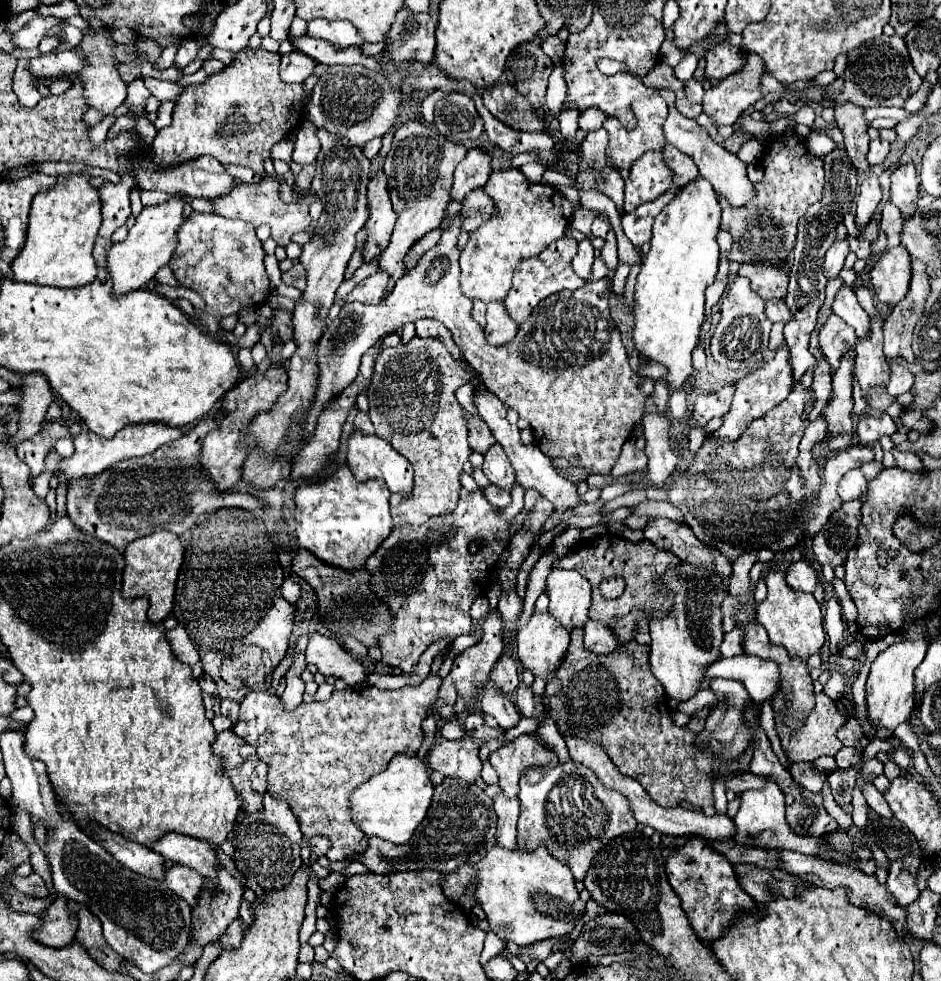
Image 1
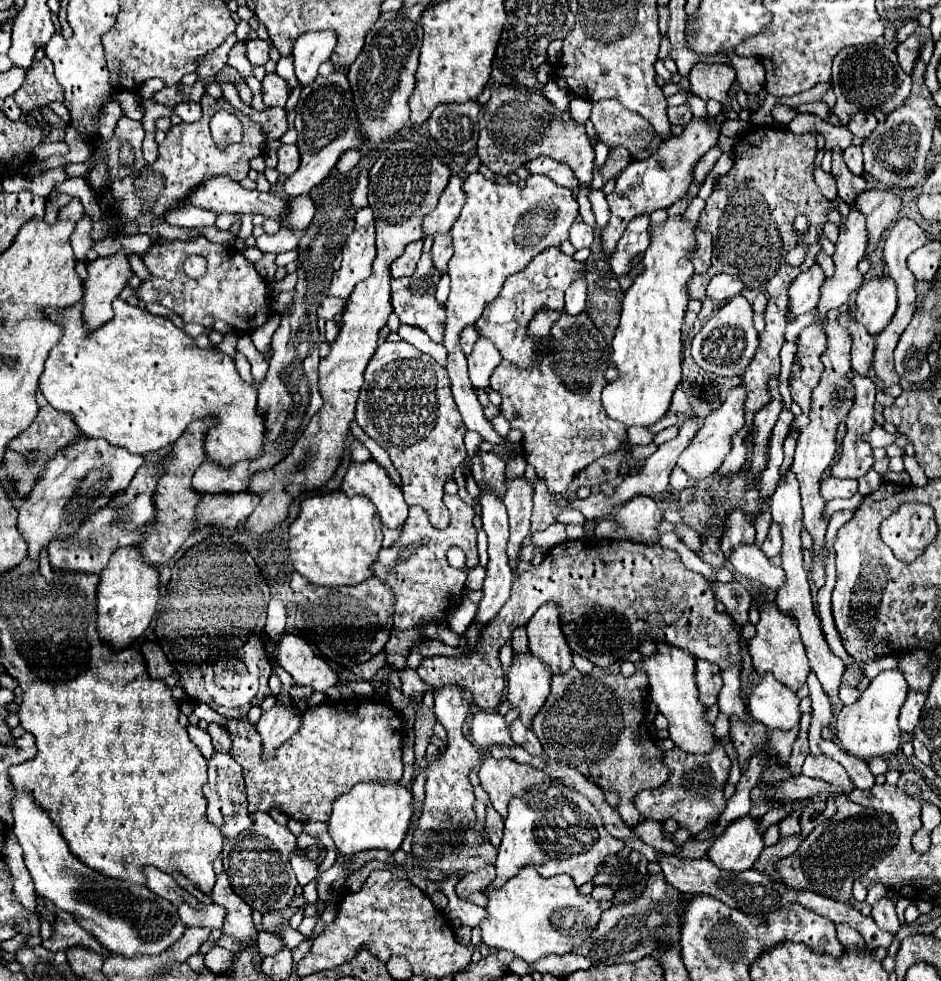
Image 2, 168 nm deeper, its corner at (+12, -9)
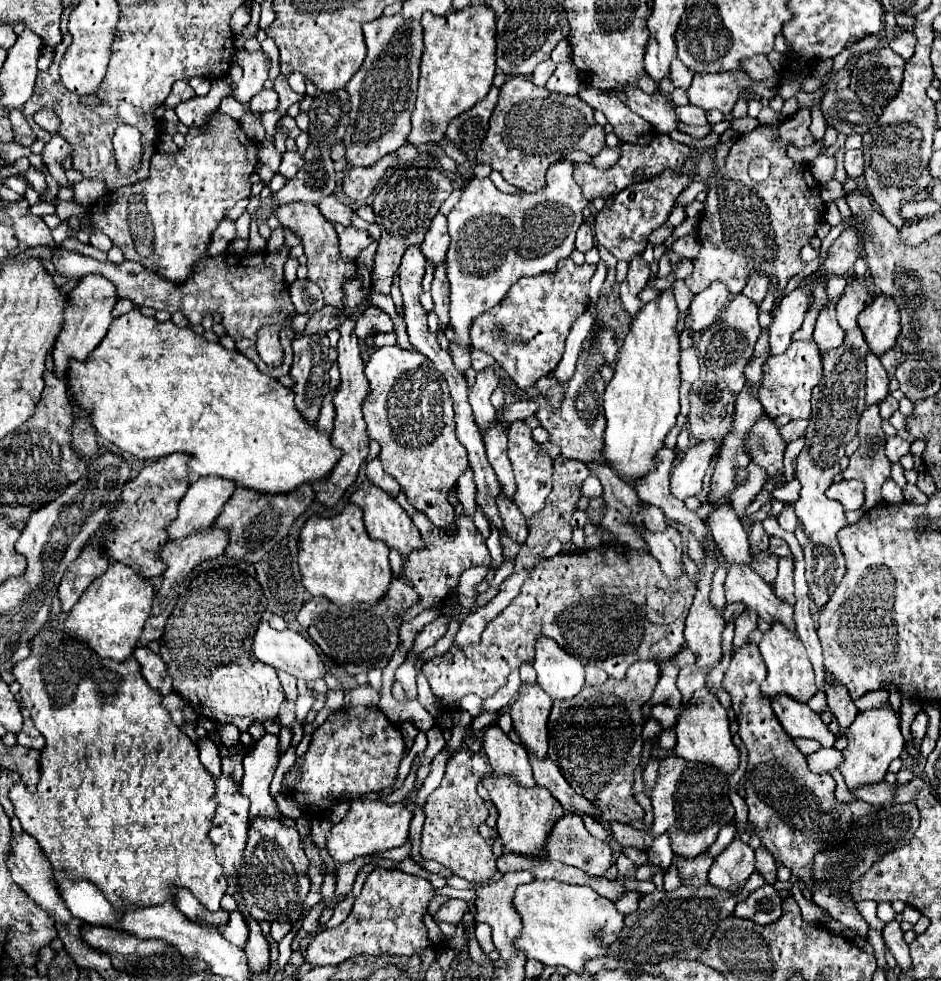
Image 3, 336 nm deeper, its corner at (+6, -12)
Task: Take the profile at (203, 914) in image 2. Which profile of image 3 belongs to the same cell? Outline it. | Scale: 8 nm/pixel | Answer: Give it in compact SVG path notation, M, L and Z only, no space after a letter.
M238 910L230 912L230 920L228 920L226 924L222 924L220 932L222 932L222 936L224 936L228 942L232 942L234 946L244 948L246 938L248 938L248 926L246 926L246 922L244 922L242 912L238 912Z

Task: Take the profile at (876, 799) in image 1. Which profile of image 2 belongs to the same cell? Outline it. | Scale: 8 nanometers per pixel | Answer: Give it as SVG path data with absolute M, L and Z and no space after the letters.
M808 755L802 765L802 773L808 777L814 777L814 779L824 779L834 785L840 785L846 795L852 791L852 781L850 781L846 769L838 761L826 757L826 755L818 755L818 757Z

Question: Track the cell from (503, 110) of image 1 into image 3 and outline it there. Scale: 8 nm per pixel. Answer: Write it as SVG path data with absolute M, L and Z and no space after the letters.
M510 78L500 88L498 104L490 118L490 130L476 160L478 164L488 164L492 170L498 170L508 184L524 192L536 192L544 186L548 166L559 156L581 150L595 157L606 146L604 138L604 128L594 122L594 110L578 96L548 92L526 78Z

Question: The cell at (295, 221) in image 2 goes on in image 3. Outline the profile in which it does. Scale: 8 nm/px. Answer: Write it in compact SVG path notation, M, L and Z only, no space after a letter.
M330 194L330 196L324 196L322 202L318 204L318 208L322 210L322 216L330 222L336 222L336 224L342 224L342 226L350 226L350 206L340 202L336 198L336 194Z

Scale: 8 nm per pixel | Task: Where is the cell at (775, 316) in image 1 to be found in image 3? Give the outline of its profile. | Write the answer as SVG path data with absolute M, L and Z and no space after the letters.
M754 274L754 276L748 278L748 284L746 284L746 288L742 290L742 294L748 296L750 300L754 300L756 304L760 304L760 302L766 298L766 294L768 294L768 284L770 284L770 282L768 282L766 276Z

